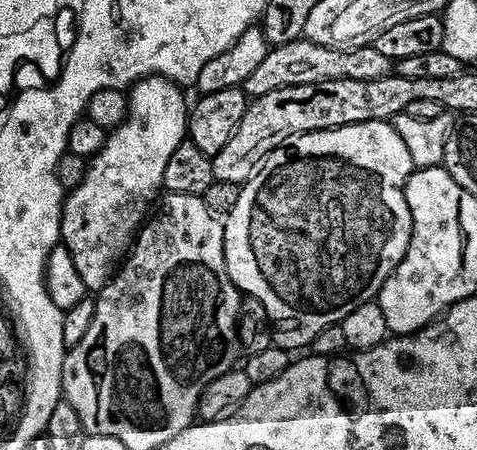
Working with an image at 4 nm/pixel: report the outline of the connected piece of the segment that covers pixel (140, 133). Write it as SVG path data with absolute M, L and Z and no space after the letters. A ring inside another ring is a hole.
M144 76L131 85L126 92L128 115L105 135L104 145L88 160L82 182L65 195L60 238L70 250L74 266L78 266L78 274L82 274L85 289L99 290L108 285L157 199L156 188L158 192L162 185L166 161L188 131L189 105L184 104L180 92L181 85L164 76Z

